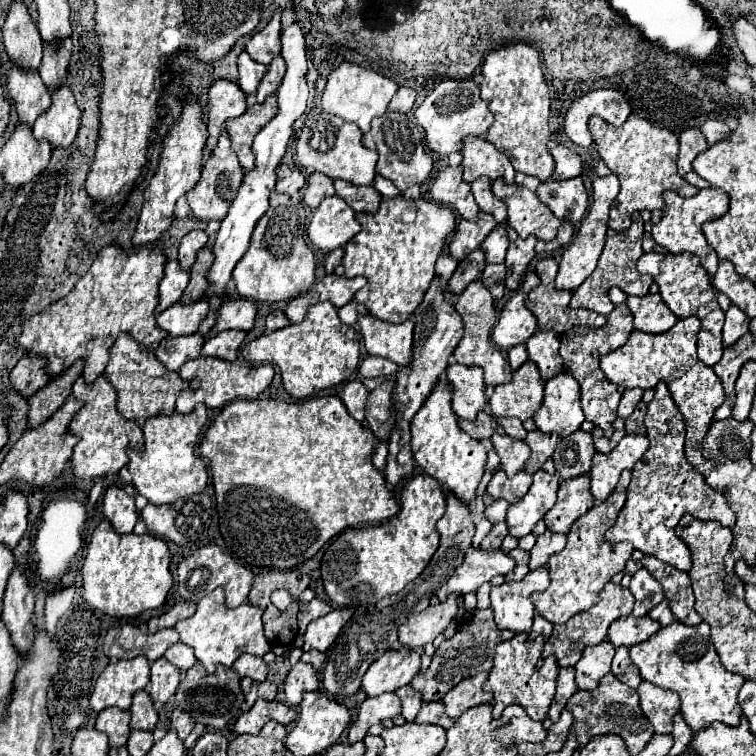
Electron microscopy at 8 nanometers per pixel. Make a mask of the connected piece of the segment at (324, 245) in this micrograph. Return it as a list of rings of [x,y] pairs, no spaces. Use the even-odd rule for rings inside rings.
[[[329,196],[315,210],[309,224],[309,240],[321,250],[335,250],[345,246],[359,232],[359,222],[351,206],[339,196]]]

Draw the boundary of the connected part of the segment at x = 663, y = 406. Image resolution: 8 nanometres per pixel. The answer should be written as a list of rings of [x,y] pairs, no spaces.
[[[665,382],[655,386],[655,398],[647,406],[645,426],[649,450],[635,464],[633,478],[627,490],[627,502],[619,512],[615,526],[605,532],[605,538],[609,544],[631,542],[635,550],[641,550],[643,554],[655,556],[661,562],[667,562],[677,570],[687,572],[691,568],[691,552],[675,534],[675,526],[683,518],[683,514],[689,512],[699,520],[715,520],[725,528],[731,528],[735,524],[735,514],[729,508],[725,496],[711,490],[705,484],[705,478],[693,466],[689,466],[683,454],[685,422]]]

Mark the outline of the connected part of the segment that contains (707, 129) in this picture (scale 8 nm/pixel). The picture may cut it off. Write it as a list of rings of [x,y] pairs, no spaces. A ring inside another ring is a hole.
[[[707,120],[707,122],[701,126],[701,132],[705,134],[709,146],[721,142],[723,138],[727,138],[727,136],[731,134],[729,126],[727,126],[725,122],[721,122],[721,120]]]

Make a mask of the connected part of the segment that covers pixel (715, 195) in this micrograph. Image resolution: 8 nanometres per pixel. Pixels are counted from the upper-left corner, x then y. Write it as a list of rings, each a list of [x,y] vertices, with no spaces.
[[[703,188],[699,190],[697,196],[691,196],[691,198],[683,198],[679,196],[677,192],[665,192],[663,194],[663,200],[665,200],[665,208],[663,208],[663,216],[657,224],[653,224],[653,240],[657,244],[661,244],[667,252],[671,254],[681,254],[681,252],[689,252],[689,254],[695,254],[701,258],[701,264],[703,268],[707,270],[707,274],[713,278],[713,274],[717,272],[717,264],[719,264],[719,258],[717,254],[713,252],[713,248],[707,244],[703,232],[701,232],[701,224],[707,222],[707,220],[715,220],[719,216],[723,216],[729,208],[729,198],[727,194],[721,190],[721,188]]]

